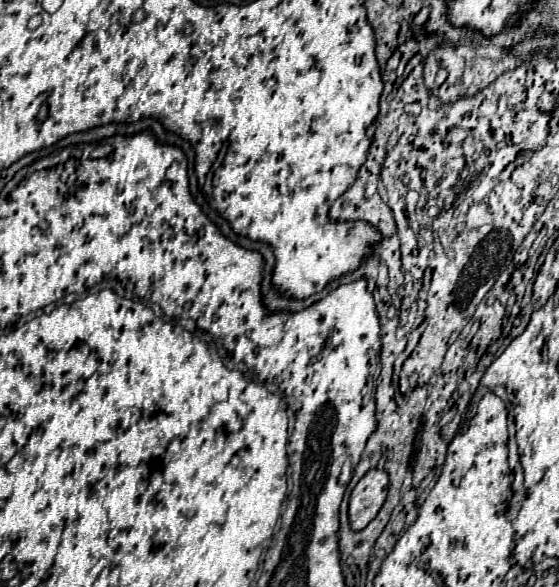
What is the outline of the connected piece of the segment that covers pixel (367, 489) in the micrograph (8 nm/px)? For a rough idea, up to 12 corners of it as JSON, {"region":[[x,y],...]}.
{"region":[[372,469],[348,507],[352,531],[364,529],[386,499],[388,473]]}

